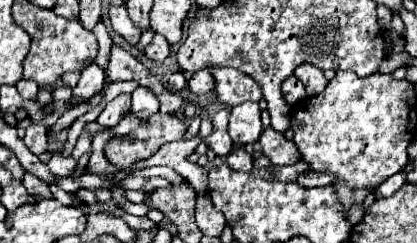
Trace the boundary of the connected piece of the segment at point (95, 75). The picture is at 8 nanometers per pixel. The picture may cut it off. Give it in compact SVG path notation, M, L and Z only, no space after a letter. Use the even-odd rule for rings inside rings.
M93 62L91 66L87 66L81 72L79 84L75 86L75 96L79 96L79 98L91 98L91 96L95 96L97 92L101 92L103 80L105 80L105 72Z

